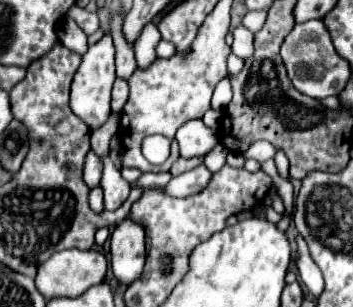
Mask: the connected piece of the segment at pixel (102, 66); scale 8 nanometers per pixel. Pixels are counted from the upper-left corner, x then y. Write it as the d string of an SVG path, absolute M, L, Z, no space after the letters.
M105 34L99 42L89 46L87 54L77 68L73 82L71 82L71 110L83 120L89 122L89 128L95 130L101 126L111 114L111 88L115 82L115 46L111 34Z

